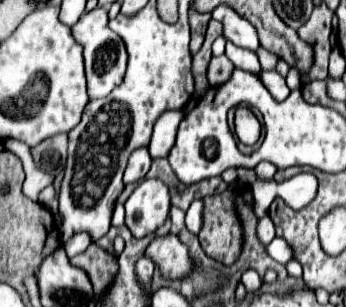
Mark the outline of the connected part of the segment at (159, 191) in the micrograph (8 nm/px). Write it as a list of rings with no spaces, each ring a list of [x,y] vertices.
[[[142,180],[126,200],[126,228],[134,238],[156,232],[170,212],[170,192],[162,180]]]

